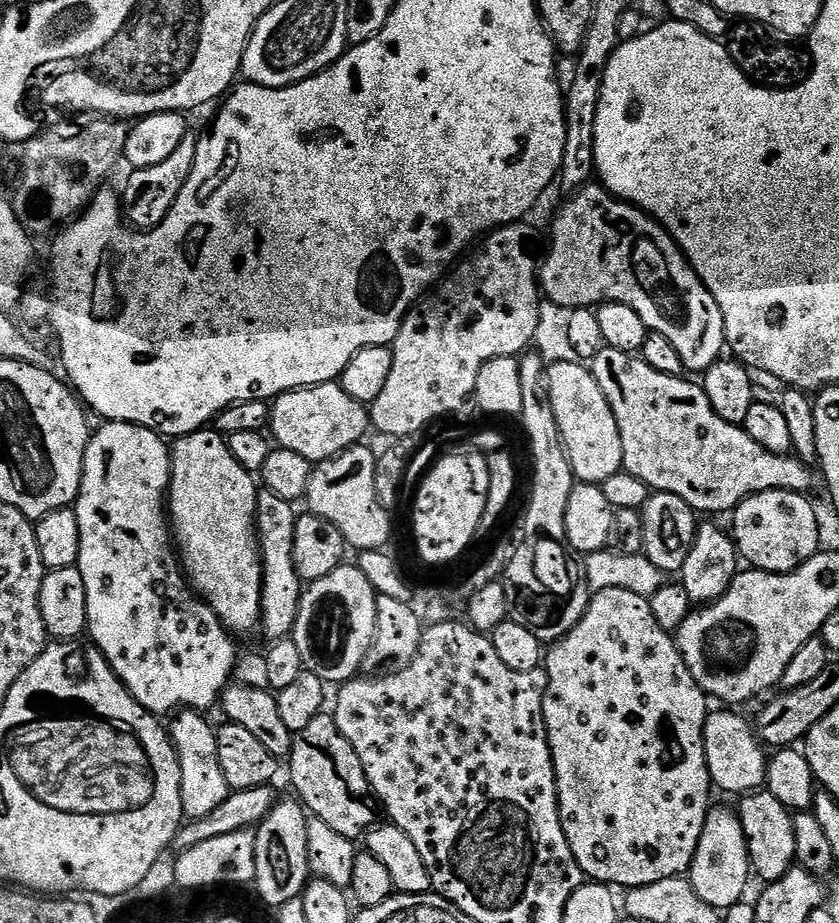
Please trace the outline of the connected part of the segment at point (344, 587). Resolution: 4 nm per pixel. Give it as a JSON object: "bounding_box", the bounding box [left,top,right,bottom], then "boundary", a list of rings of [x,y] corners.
{"bounding_box":[290,566,376,686],"boundary":[[[358,566],[335,568],[326,578],[313,580],[303,589],[296,625],[290,638],[302,654],[305,672],[318,674],[325,685],[339,686],[355,677],[364,667],[364,659],[376,633],[374,586]]]}

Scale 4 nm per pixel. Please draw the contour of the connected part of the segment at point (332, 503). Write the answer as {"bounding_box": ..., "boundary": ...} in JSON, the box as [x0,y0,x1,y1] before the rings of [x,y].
{"bounding_box":[306,447,392,552],"boundary":[[[364,447],[348,448],[333,460],[319,461],[312,469],[306,505],[311,515],[324,518],[342,532],[349,549],[374,552],[383,549],[391,538],[392,520],[389,509],[378,502],[378,490],[374,490],[377,453]]]}

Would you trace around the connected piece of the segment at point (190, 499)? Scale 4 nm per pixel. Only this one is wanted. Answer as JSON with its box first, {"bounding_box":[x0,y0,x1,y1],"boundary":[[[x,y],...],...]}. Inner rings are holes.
{"bounding_box":[166,430,264,637],"boundary":[[[201,430],[181,436],[171,445],[170,451],[172,483],[166,497],[166,508],[170,513],[170,528],[174,533],[174,544],[186,579],[195,595],[210,605],[229,632],[240,637],[255,628],[257,631],[261,627],[260,603],[264,585],[264,566],[260,559],[256,531],[257,481],[253,473],[247,472],[238,458],[230,454],[227,439],[215,430]]]}

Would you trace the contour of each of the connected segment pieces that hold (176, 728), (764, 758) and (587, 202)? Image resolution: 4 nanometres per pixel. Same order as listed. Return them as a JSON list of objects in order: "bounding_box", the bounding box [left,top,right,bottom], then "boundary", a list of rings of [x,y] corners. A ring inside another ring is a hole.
[{"bounding_box":[167,710,230,820],"boundary":[[[184,710],[171,717],[172,724],[167,725],[168,737],[172,739],[172,745],[178,758],[180,767],[180,781],[182,782],[182,806],[188,820],[206,818],[206,814],[214,814],[222,802],[226,802],[230,791],[226,782],[226,774],[222,774],[222,762],[218,762],[218,742],[216,741],[216,728],[208,725],[203,720],[201,713],[196,710]]]},{"bounding_box":[704,711,769,798],"boundary":[[[713,711],[704,724],[704,749],[706,750],[706,766],[710,770],[710,778],[717,789],[729,792],[735,798],[743,798],[751,793],[759,792],[768,783],[769,753],[765,745],[760,743],[760,737],[756,735],[756,729],[751,723],[748,724],[740,716],[735,716],[735,711]]]},{"bounding_box":[538,183,726,373],"boundary":[[[589,183],[569,200],[572,201],[557,214],[552,224],[552,245],[548,248],[548,257],[545,260],[543,257],[538,268],[546,299],[569,310],[595,309],[602,304],[626,306],[646,322],[649,332],[662,334],[670,341],[689,373],[707,372],[726,352],[722,310],[718,310],[718,302],[714,302],[710,290],[701,282],[700,275],[692,269],[671,234],[641,208],[616,199],[599,183]]]}]

